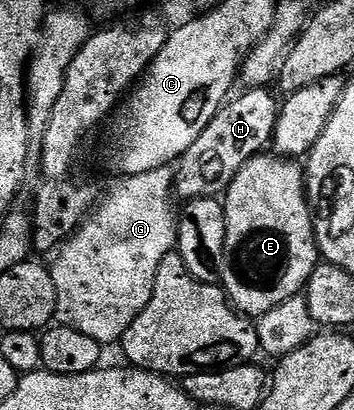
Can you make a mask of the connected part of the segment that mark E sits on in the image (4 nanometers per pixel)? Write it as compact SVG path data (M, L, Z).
M261 152L241 168L223 195L226 212L226 244L220 265L220 281L228 301L239 313L256 320L299 295L307 287L322 255L312 230L312 210L308 207L306 174L295 161Z

